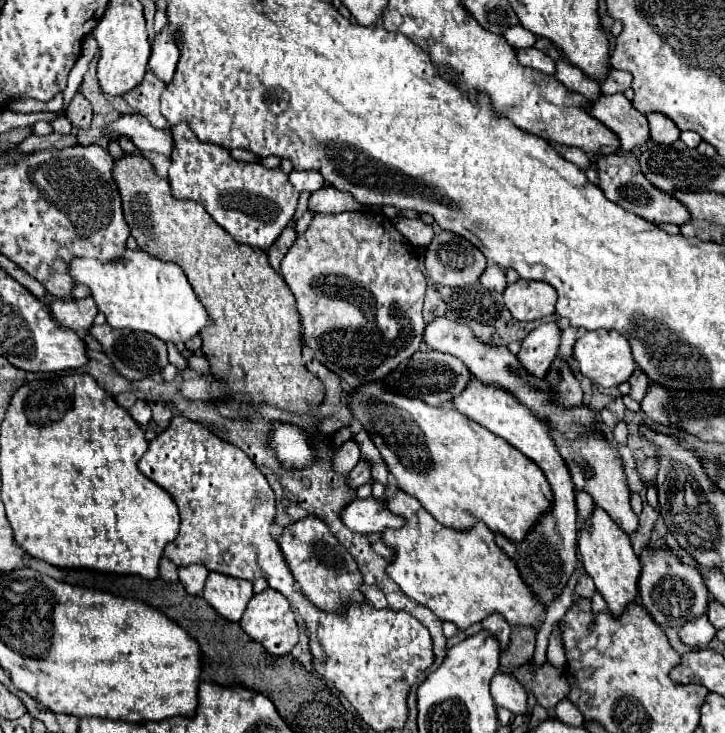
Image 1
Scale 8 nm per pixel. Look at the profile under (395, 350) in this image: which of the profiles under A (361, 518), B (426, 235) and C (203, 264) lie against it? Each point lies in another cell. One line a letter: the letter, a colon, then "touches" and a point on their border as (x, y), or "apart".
A: apart
B: touches (402, 234)
C: touches (295, 305)

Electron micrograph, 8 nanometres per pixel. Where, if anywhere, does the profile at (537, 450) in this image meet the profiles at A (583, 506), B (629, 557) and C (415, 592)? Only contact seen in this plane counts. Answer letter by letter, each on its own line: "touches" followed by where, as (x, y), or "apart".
A: touches (576, 506)
B: touches (576, 542)
C: touches (527, 586)

